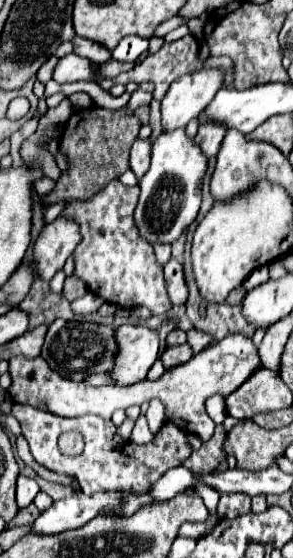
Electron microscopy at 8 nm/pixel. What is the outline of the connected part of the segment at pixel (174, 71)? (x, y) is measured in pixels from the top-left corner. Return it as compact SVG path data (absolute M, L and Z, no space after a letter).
M187 35L187 37L183 37L183 39L179 39L179 41L175 41L175 43L165 43L155 55L147 55L139 65L135 65L131 71L125 71L125 73L119 73L117 77L113 77L113 79L109 79L109 77L103 77L101 73L99 73L99 69L97 69L97 65L95 63L91 63L93 65L93 73L95 73L95 83L97 85L101 85L103 89L109 89L109 87L113 87L113 85L117 85L117 83L123 83L123 85L127 85L127 83L143 83L143 81L151 81L153 85L155 85L155 91L153 91L153 97L155 99L163 99L163 95L167 93L167 89L169 89L169 85L177 79L177 77L181 77L181 75L187 75L187 73L191 73L191 71L197 71L197 69L211 69L211 67L225 67L225 85L227 87L231 87L231 79L233 79L233 67L231 67L231 59L227 59L227 57L207 57L207 59L203 59L201 61L201 57L199 57L199 41L193 37L193 35Z

